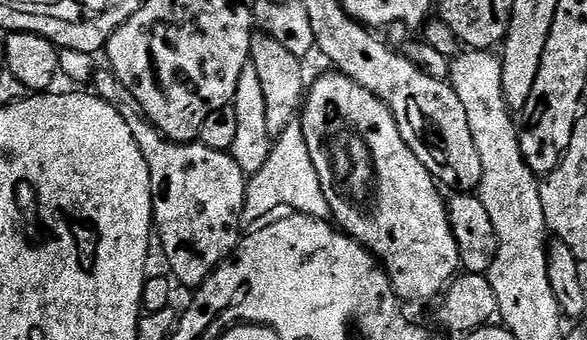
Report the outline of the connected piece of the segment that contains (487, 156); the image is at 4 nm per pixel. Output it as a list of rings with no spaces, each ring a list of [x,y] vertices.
[[[482,49],[464,52],[468,53],[451,58],[450,84],[458,99],[462,99],[462,107],[466,107],[470,131],[482,159],[484,180],[480,183],[479,199],[486,207],[496,233],[504,233],[503,242],[508,241],[508,245],[540,245],[540,229],[536,229],[536,225],[540,225],[542,201],[536,201],[538,189],[532,189],[534,177],[528,177],[530,166],[524,169],[526,165],[520,165],[523,155],[518,125],[512,122],[513,114],[504,99],[504,67],[501,58],[497,54],[495,57],[492,51]]]

